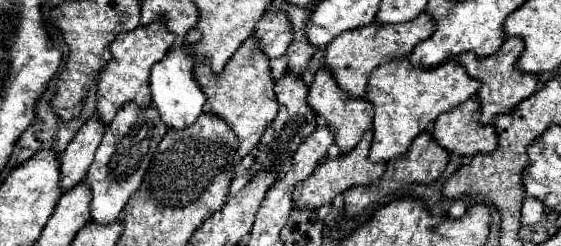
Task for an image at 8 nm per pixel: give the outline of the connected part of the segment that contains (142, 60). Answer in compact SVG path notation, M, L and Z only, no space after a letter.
M155 19L149 25L139 25L137 29L129 31L129 33L121 33L115 37L115 41L111 43L113 59L101 71L99 83L97 83L97 115L101 117L101 121L105 125L113 121L117 109L125 101L135 101L139 107L149 105L149 71L151 71L151 65L155 65L157 61L161 61L167 55L167 51L175 45L175 39L177 39L177 35L167 31L163 19Z

